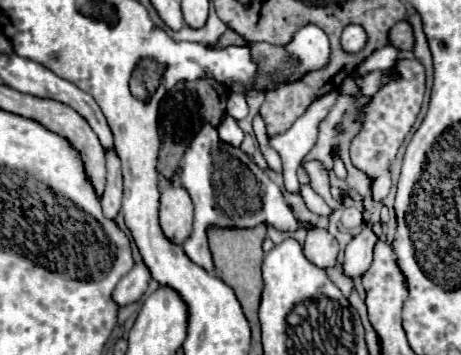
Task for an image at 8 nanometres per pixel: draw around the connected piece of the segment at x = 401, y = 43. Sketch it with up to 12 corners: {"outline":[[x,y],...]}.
{"outline":[[408,20],[390,30],[390,44],[402,52],[412,52],[414,32]]}

